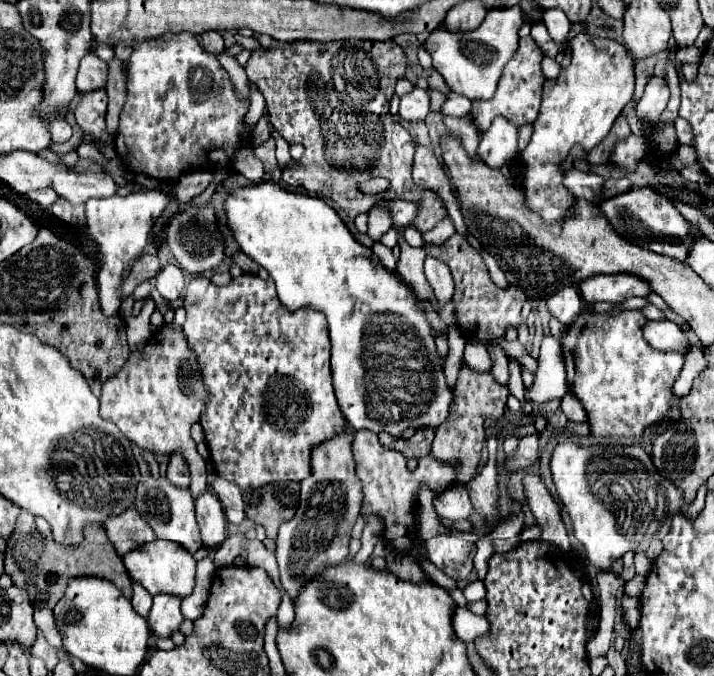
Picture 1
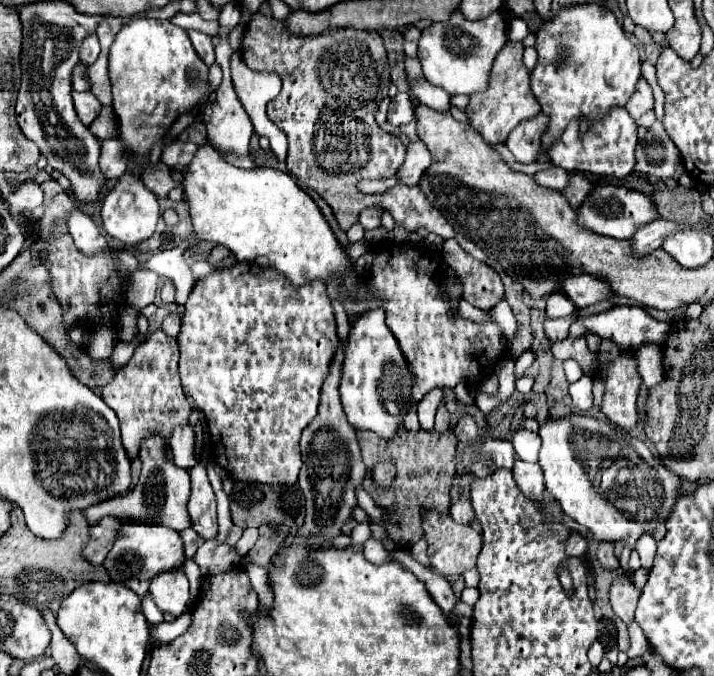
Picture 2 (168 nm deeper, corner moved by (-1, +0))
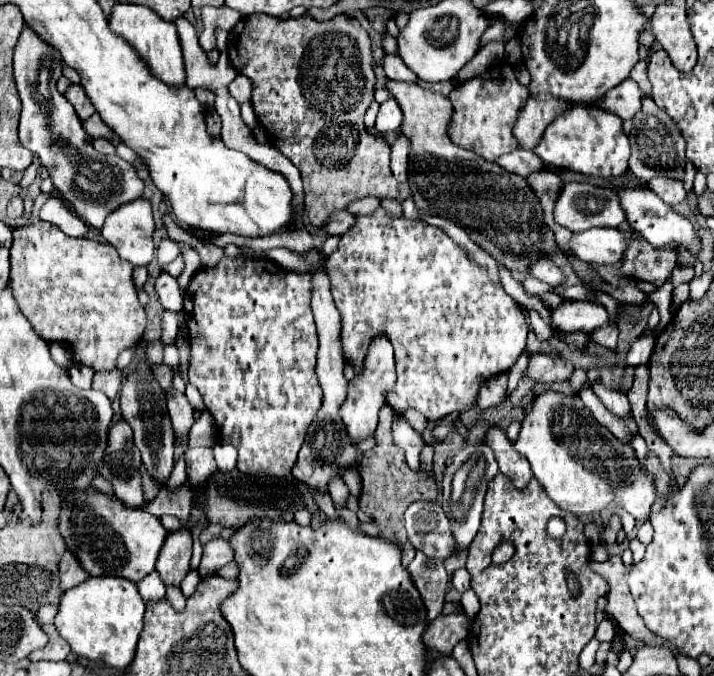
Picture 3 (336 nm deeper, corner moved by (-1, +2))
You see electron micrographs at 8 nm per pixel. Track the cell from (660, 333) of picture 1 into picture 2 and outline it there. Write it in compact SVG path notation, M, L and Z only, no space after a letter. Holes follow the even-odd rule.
M615 303L611 309L607 309L603 313L595 313L595 315L587 315L587 317L579 315L579 319L569 329L569 337L571 338L585 337L587 333L595 333L601 339L611 339L623 351L627 351L631 347L639 347L645 341L661 345L661 339L665 339L665 335L669 333L669 323L655 321L649 313L645 313L643 307L629 305L629 303Z

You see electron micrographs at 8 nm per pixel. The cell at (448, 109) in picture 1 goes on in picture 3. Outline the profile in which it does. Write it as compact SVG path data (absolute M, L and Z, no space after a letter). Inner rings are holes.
M385 55L385 73L393 81L409 81L409 83L419 83L417 75L401 61L397 55Z

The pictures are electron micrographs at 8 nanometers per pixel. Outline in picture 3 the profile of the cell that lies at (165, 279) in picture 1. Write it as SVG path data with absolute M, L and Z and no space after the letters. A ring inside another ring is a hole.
M161 273L155 281L155 291L159 295L159 301L169 311L181 311L183 309L183 293L179 289L179 283L173 275Z

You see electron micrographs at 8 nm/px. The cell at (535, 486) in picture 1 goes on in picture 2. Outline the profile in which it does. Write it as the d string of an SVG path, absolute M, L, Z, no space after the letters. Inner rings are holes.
M515 459L513 463L513 479L519 485L521 493L525 493L529 499L543 499L545 485L543 485L543 475L539 463L525 463L521 459Z

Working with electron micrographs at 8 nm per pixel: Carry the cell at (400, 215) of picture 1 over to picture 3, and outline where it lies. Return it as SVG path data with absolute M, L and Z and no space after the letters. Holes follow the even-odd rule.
M341 211L341 213L335 213L333 215L333 219L325 227L325 231L329 235L343 235L343 233L347 233L355 225L355 221L357 221L357 215L349 213L349 211Z

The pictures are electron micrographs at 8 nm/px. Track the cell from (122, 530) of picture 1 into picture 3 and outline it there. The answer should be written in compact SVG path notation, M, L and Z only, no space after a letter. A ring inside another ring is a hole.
M65 553L61 563L59 563L59 571L61 571L61 589L69 589L75 587L79 583L83 583L85 579L89 579L89 573L85 573L85 569L81 569L81 561L77 561L73 557L73 553Z

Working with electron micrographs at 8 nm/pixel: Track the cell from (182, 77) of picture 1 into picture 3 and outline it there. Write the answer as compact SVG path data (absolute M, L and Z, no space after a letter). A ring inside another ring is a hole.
M115 3L113 13L109 17L109 27L113 33L129 41L133 49L139 53L139 57L147 63L151 73L161 79L167 85L173 87L183 87L185 85L185 65L183 65L183 55L181 55L181 43L177 37L177 27L175 23L169 23L161 19L155 11L141 7L141 5L131 5L131 3Z

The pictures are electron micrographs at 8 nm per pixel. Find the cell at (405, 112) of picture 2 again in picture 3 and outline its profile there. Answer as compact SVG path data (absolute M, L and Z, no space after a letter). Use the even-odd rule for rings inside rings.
M387 99L381 109L379 109L379 115L377 115L377 123L375 123L375 129L379 133L387 133L387 131L397 131L401 127L401 121L403 121L403 113L401 113L401 107L397 105L397 101Z

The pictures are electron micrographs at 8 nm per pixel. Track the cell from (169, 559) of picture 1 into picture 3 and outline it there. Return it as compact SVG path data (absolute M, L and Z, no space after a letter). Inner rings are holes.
M93 489L71 491L71 495L63 499L59 529L69 549L77 555L91 577L113 575L125 577L133 583L139 583L155 569L159 551L169 535L159 517L139 509L133 511L121 505L117 497L107 497Z

